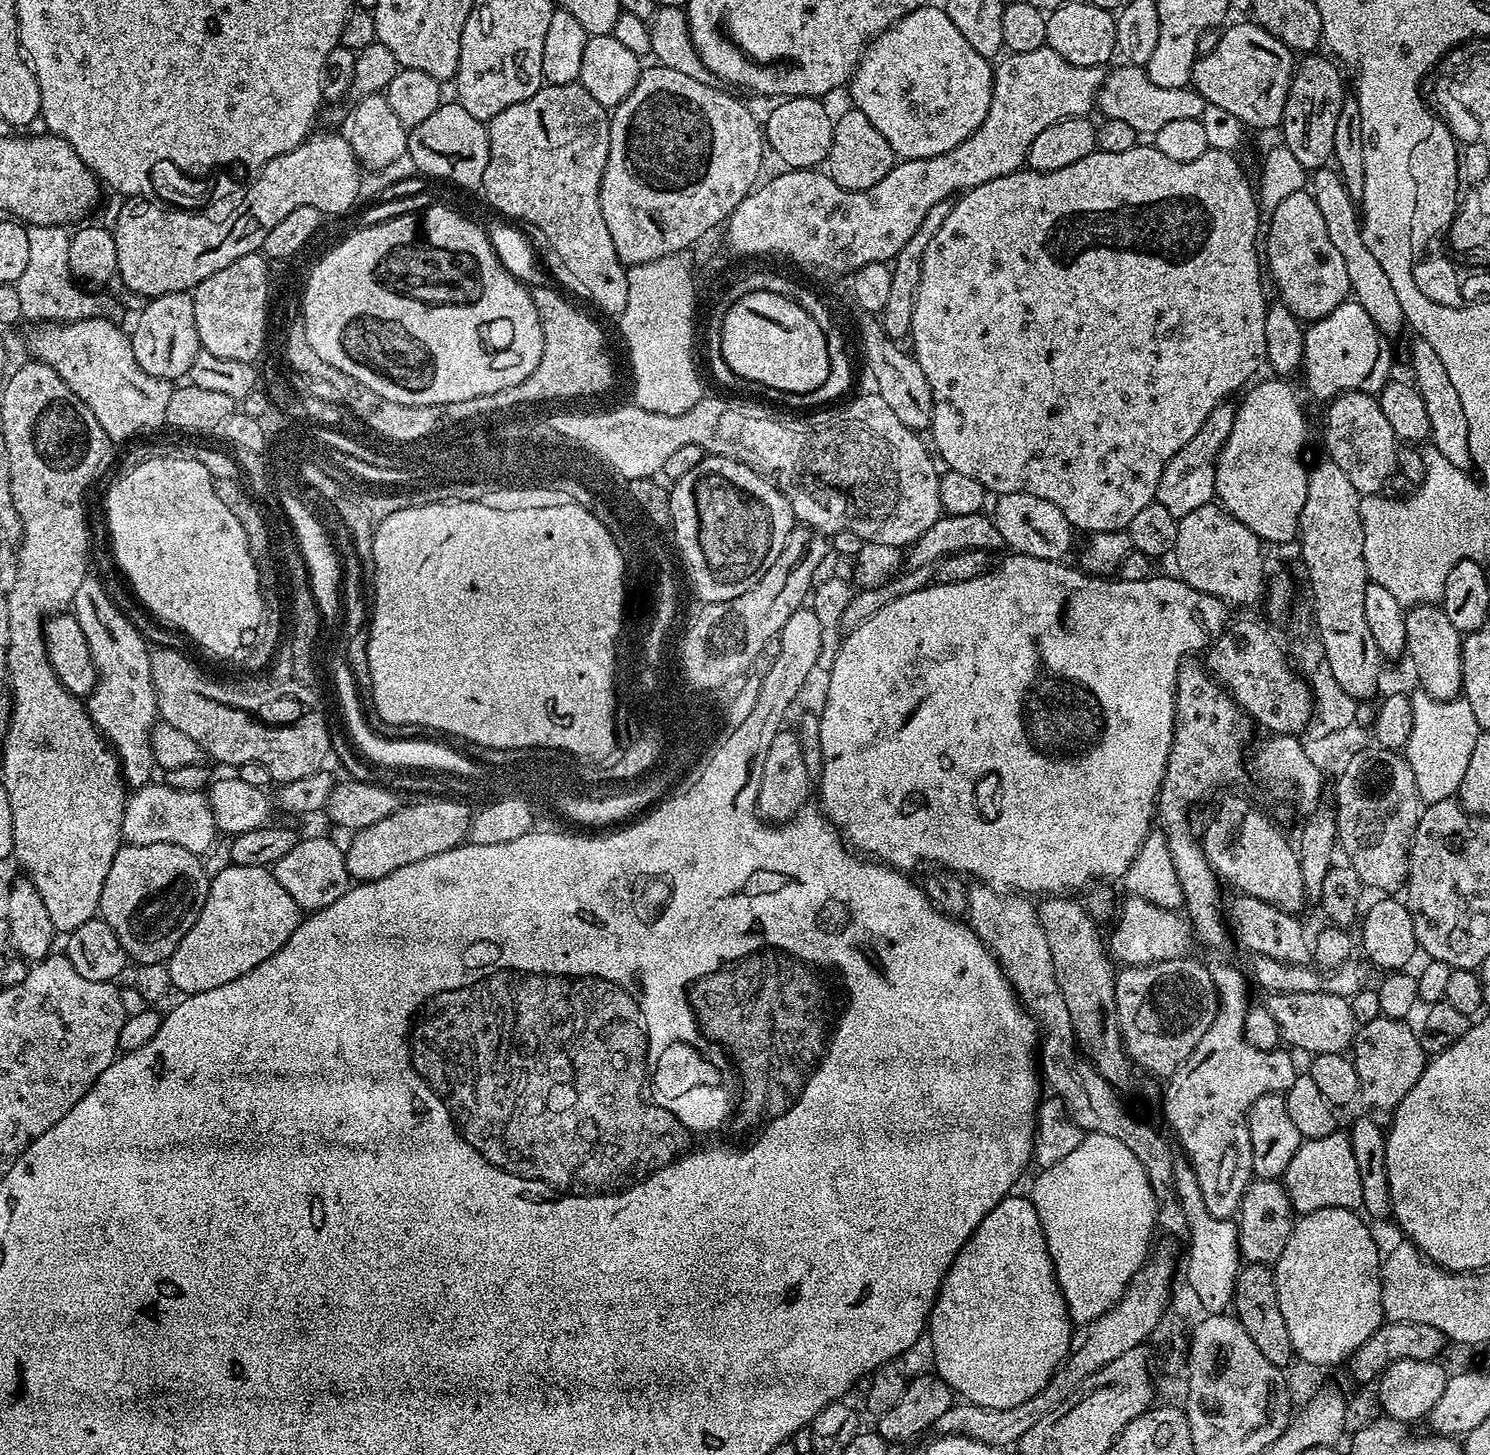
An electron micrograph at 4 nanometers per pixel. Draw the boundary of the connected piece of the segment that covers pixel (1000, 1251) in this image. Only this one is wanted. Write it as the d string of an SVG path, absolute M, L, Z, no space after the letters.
M1009 1194L974 1230L974 1234L958 1250L946 1278L940 1284L940 1293L936 1296L936 1305L932 1307L932 1313L928 1315L928 1326L926 1333L933 1340L935 1375L942 1377L947 1382L957 1397L963 1398L967 1403L977 1404L983 1408L994 1410L1010 1410L1014 1406L1022 1406L1026 1398L1034 1398L1050 1382L1055 1370L1067 1358L1068 1347L1071 1346L1074 1325L1068 1316L1068 1307L1064 1301L1062 1290L1056 1281L1056 1271L1050 1258L1050 1250L1046 1246L1046 1234L1042 1230L1042 1222L1038 1222L1038 1210L1034 1210L1031 1199L1027 1195L1016 1196Z

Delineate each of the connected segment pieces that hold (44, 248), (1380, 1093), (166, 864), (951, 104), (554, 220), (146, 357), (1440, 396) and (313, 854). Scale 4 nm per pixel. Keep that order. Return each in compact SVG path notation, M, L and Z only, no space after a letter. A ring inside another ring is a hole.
M27 225L29 239L29 261L25 273L16 283L20 299L22 318L31 322L68 323L98 317L111 324L121 325L126 312L123 304L106 290L88 290L84 294L72 275L69 266L69 242L71 233L67 227ZM96 292L96 293L94 293Z
M1381 1015L1374 1022L1359 1025L1356 1039L1350 1049L1350 1059L1358 1070L1359 1099L1365 1100L1373 1108L1373 1113L1395 1112L1396 1107L1414 1086L1414 1082L1422 1078L1426 1053L1420 1044L1417 1029L1411 1028L1410 1025L1411 1023Z
M154 842L150 846L124 844L118 854L114 854L114 862L110 862L110 874L106 874L106 882L102 882L98 916L107 922L114 934L118 934L118 942L122 942L137 965L165 963L174 954L178 942L182 942L190 926L194 926L198 914L202 914L209 883L203 859L195 852L182 850L182 846L174 846L170 842Z
M925 6L896 20L881 36L877 36L864 50L864 57L852 75L850 89L855 111L866 114L874 130L886 138L890 150L900 160L925 160L946 150L954 150L958 142L966 142L986 118L992 97L994 68L989 57L978 54L962 38L954 22L944 13L943 7Z
M579 82L574 84L549 84L539 88L533 96L526 98L526 102L518 102L518 106L510 106L510 110L502 110L493 120L487 121L488 137L490 138L490 162L486 166L482 192L488 195L488 200L497 208L501 217L507 218L512 222L522 222L525 220L528 224L533 224L538 231L544 232L544 240L552 247L552 252L556 255L556 261L550 264L551 271L556 271L556 276L569 288L567 291L573 297L581 296L584 300L589 300L596 308L601 308L601 313L609 317L619 317L620 313L626 310L626 290L628 289L629 273L626 271L626 265L623 260L618 258L614 250L614 242L610 239L610 230L606 230L606 220L602 218L600 209L600 183L602 174L606 170L606 158L610 150L610 112L597 102L590 98L590 94Z
M191 291L154 296L145 304L148 305L141 310L140 317L136 320L136 329L131 329L130 332L134 358L138 366L142 366L146 374L159 380L176 382L187 377L190 366L194 366L194 358L202 351L198 325L194 323Z
M1416 338L1413 339L1412 349L1408 352L1408 360L1412 363L1412 376L1414 386L1422 394L1422 402L1426 402L1426 414L1430 414L1430 444L1436 447L1436 452L1441 461L1455 468L1463 470L1471 469L1474 464L1474 453L1470 446L1470 426L1466 414L1462 411L1462 401L1458 398L1458 390L1454 390L1454 385L1450 383L1450 374L1446 372L1446 366L1442 366L1442 358L1434 351L1434 346L1430 342Z
M303 837L297 841L289 854L272 866L272 871L282 888L294 898L294 902L301 910L305 913L317 912L330 906L330 902L336 902L351 885L352 879L346 870L344 853L341 845L339 848L328 838Z

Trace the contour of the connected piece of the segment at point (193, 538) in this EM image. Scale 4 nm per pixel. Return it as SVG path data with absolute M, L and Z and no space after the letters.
M156 454L127 470L128 476L109 490L108 501L102 504L117 569L135 593L136 600L157 621L179 630L185 637L188 635L198 647L216 656L239 653L247 628L256 624L256 615L262 611L262 600L255 597L256 560L242 522L226 510L226 502L218 498L212 475L200 460L191 460L182 454Z

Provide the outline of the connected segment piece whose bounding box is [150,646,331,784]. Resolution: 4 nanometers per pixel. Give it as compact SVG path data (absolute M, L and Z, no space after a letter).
M155 647L151 651L150 674L154 682L156 709L161 721L183 730L205 754L220 764L239 766L258 762L270 770L273 781L285 784L298 778L313 776L321 771L324 759L330 756L331 737L329 723L322 723L311 710L305 711L293 724L265 722L251 712L234 706L220 705L203 694L198 694L195 684L187 675L193 661L183 656L177 648Z

